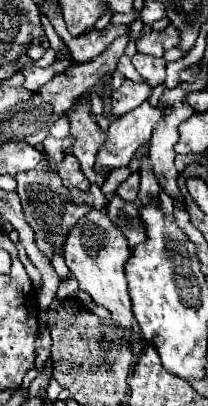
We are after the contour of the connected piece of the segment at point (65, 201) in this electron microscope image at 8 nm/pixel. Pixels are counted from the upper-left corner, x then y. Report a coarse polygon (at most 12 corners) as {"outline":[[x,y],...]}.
{"outline":[[44,154],[16,176],[36,244],[48,258],[90,206],[70,202]]}

